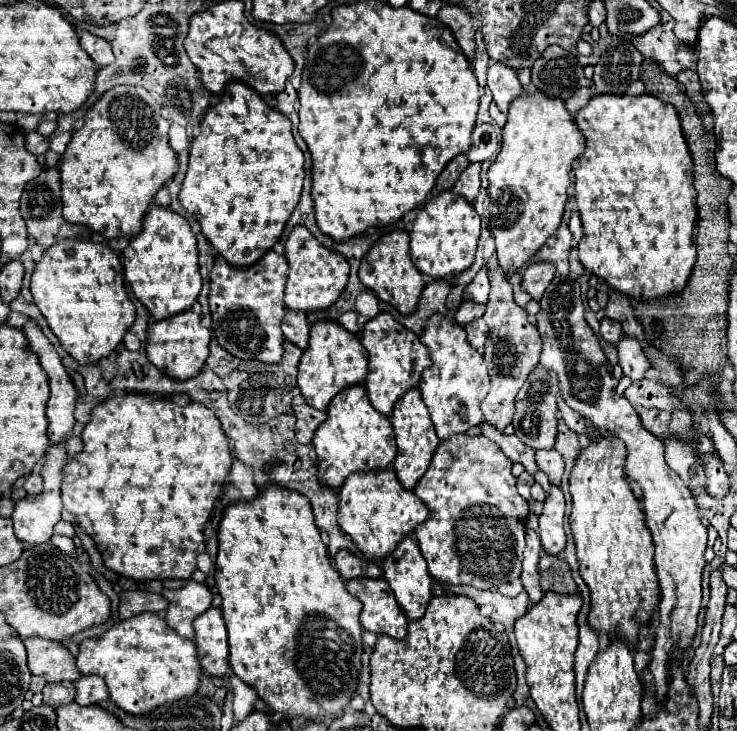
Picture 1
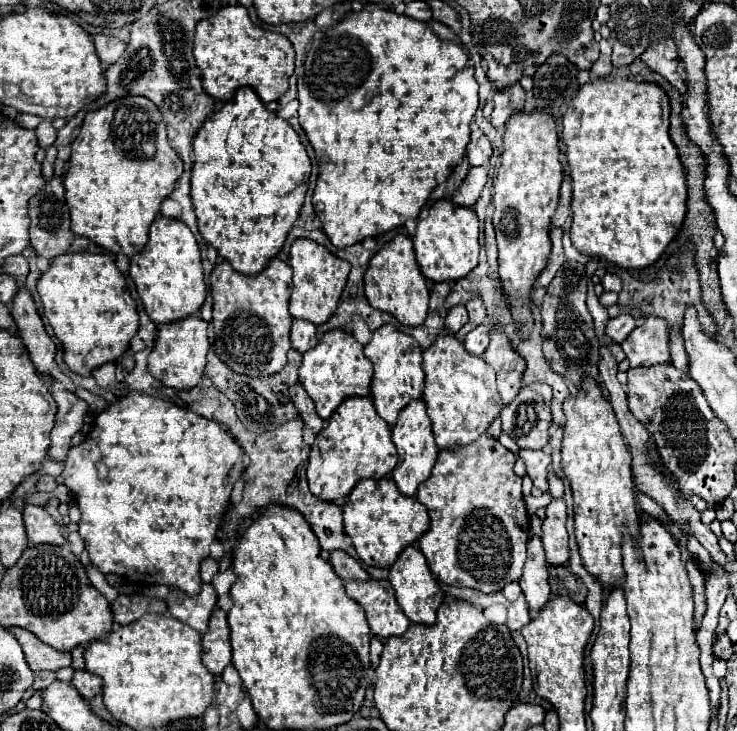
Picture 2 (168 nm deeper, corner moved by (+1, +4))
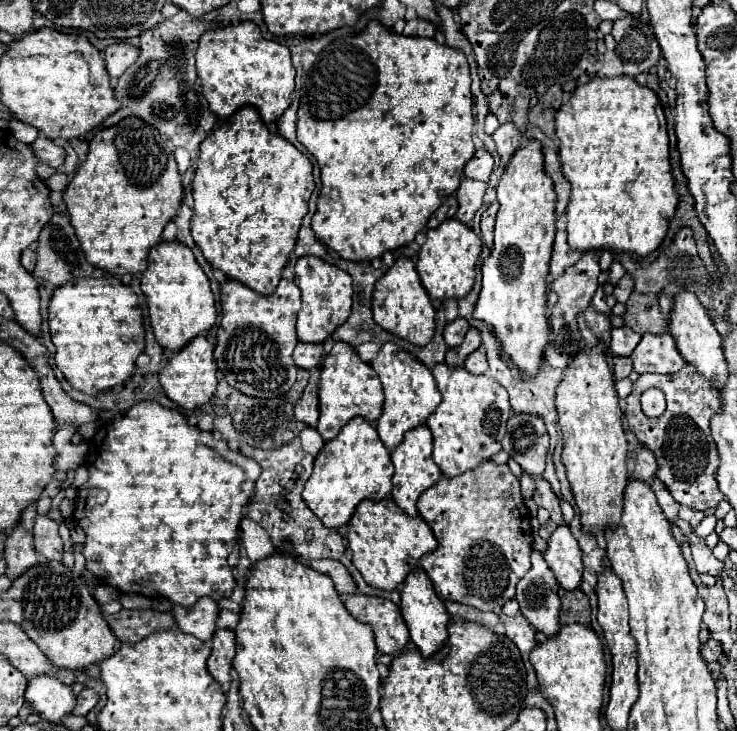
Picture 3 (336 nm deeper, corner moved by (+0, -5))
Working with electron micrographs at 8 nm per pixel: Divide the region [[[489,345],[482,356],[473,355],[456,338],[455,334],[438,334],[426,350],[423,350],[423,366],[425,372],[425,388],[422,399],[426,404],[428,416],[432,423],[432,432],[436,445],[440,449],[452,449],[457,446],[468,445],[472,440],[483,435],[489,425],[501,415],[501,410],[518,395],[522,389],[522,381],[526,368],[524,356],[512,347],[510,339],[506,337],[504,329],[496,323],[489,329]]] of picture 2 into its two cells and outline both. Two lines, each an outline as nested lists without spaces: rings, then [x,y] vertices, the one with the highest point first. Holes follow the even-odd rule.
[[[498,323],[489,329],[488,335],[489,345],[482,357],[496,374],[497,390],[503,409],[514,401],[522,389],[526,360],[512,347],[510,339]]]
[[[448,332],[438,334],[431,345],[423,350],[423,366],[425,388],[421,398],[426,404],[438,448],[452,449],[472,443],[472,440],[483,435],[489,425],[501,415],[501,399],[497,390],[497,378],[494,370],[482,356],[466,351],[463,342],[459,341],[455,334]]]

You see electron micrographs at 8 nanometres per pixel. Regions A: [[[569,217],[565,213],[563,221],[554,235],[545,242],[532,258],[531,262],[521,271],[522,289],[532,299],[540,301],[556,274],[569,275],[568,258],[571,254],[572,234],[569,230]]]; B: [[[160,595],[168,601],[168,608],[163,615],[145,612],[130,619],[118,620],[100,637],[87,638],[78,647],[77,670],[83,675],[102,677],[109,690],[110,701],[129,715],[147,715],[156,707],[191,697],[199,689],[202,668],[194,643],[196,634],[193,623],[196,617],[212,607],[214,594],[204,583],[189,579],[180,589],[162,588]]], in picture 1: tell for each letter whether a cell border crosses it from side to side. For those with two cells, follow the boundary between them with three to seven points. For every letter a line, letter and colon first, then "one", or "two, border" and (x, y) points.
A: two, border (531, 262), (549, 261), (553, 264), (556, 273)
B: two, border (163, 615), (164, 620), (178, 634), (193, 640)

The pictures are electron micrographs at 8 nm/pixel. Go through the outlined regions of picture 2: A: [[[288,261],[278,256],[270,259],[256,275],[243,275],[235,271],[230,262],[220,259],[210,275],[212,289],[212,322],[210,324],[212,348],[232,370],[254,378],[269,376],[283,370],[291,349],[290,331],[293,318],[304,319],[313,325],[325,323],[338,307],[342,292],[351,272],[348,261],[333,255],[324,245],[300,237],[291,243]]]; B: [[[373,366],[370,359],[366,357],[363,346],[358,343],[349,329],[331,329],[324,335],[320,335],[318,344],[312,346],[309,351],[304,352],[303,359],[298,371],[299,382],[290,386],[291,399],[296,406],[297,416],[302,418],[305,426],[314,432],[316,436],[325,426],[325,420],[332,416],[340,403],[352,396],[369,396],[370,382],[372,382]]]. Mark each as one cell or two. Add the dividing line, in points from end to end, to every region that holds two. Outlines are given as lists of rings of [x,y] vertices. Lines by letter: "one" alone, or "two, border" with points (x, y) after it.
A: two, border (287, 261), (292, 271), (292, 282), (288, 299), (288, 310), (292, 318)
B: two, border (299, 381), (299, 384), (312, 401), (316, 412), (324, 420)

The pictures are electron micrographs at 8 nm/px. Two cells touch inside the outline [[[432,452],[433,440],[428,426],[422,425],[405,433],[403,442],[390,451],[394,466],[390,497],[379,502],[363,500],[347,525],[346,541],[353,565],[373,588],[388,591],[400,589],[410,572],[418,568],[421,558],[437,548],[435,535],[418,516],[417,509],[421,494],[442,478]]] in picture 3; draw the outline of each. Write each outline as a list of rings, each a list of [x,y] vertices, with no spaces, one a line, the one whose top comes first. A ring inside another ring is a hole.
[[[426,425],[409,430],[405,433],[403,442],[397,445],[393,451],[390,451],[391,461],[394,466],[390,499],[408,516],[418,516],[417,504],[419,497],[442,478],[441,469],[433,461],[432,452],[432,434]]]
[[[390,497],[379,502],[363,500],[358,504],[347,525],[346,541],[353,565],[365,582],[388,591],[400,589],[410,572],[418,568],[421,558],[437,548],[437,539],[421,516],[406,515]]]

